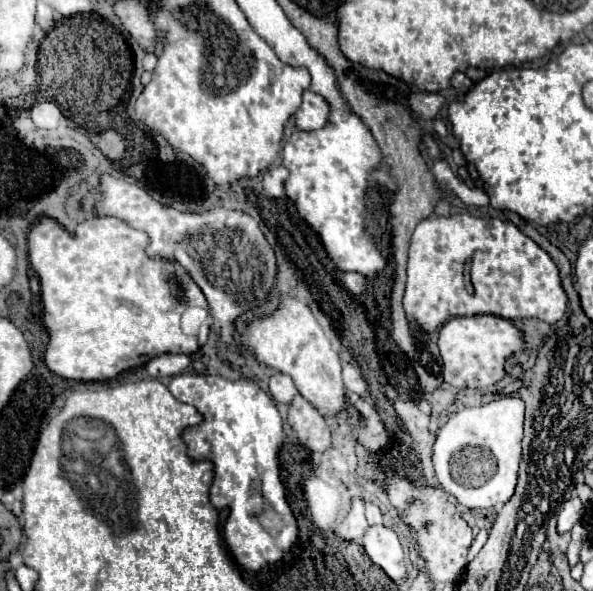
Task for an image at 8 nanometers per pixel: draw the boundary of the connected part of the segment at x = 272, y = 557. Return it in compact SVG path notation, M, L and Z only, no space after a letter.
M179 374L171 380L169 390L177 400L195 406L205 416L203 424L183 434L183 440L189 446L191 458L207 458L215 464L211 504L231 510L231 520L225 522L225 542L235 560L247 570L279 562L297 540L297 524L279 478L277 452L285 436L271 396L261 390L255 378L229 382L221 376L201 374Z

